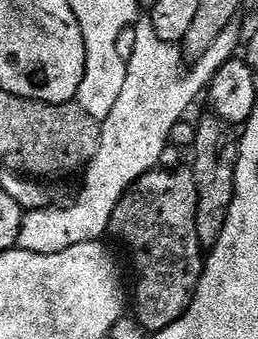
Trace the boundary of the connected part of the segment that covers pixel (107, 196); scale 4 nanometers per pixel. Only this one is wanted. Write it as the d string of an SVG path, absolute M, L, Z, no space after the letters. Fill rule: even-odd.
M150 20L136 22L133 29L137 41L133 56L127 61L125 84L117 104L113 104L113 112L102 119L101 148L97 148L97 156L85 167L79 195L68 206L52 204L44 210L26 211L19 229L18 249L52 254L65 252L65 248L77 244L100 241L102 234L111 229L111 217L123 193L138 178L160 165L161 152L170 143L173 126L184 121L183 113L194 104L195 97L210 87L215 73L236 57L235 49L238 51L241 46L238 25L232 24L217 36L217 44L205 56L194 59L187 70L182 49L176 43L161 40Z

